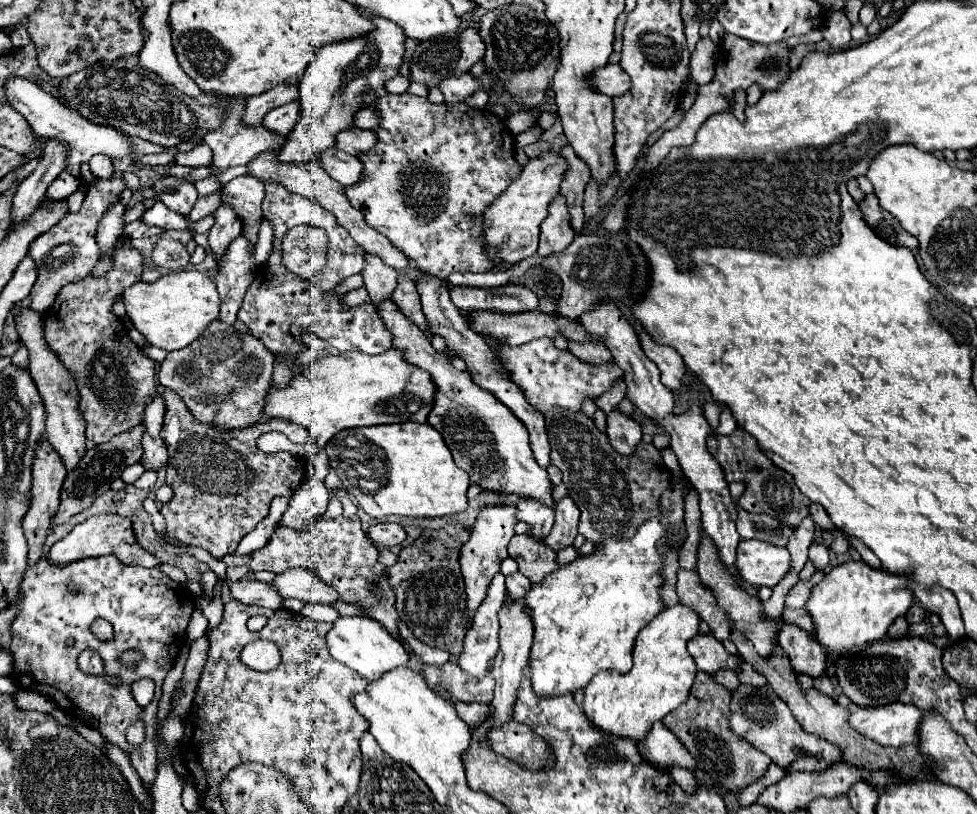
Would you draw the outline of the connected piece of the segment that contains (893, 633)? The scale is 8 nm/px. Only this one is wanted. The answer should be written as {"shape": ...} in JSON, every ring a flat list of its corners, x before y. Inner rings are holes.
{"shape":[[900,616,898,620,894,620,894,624,888,628,888,636,890,638,904,638,908,634,908,622,904,616]]}

